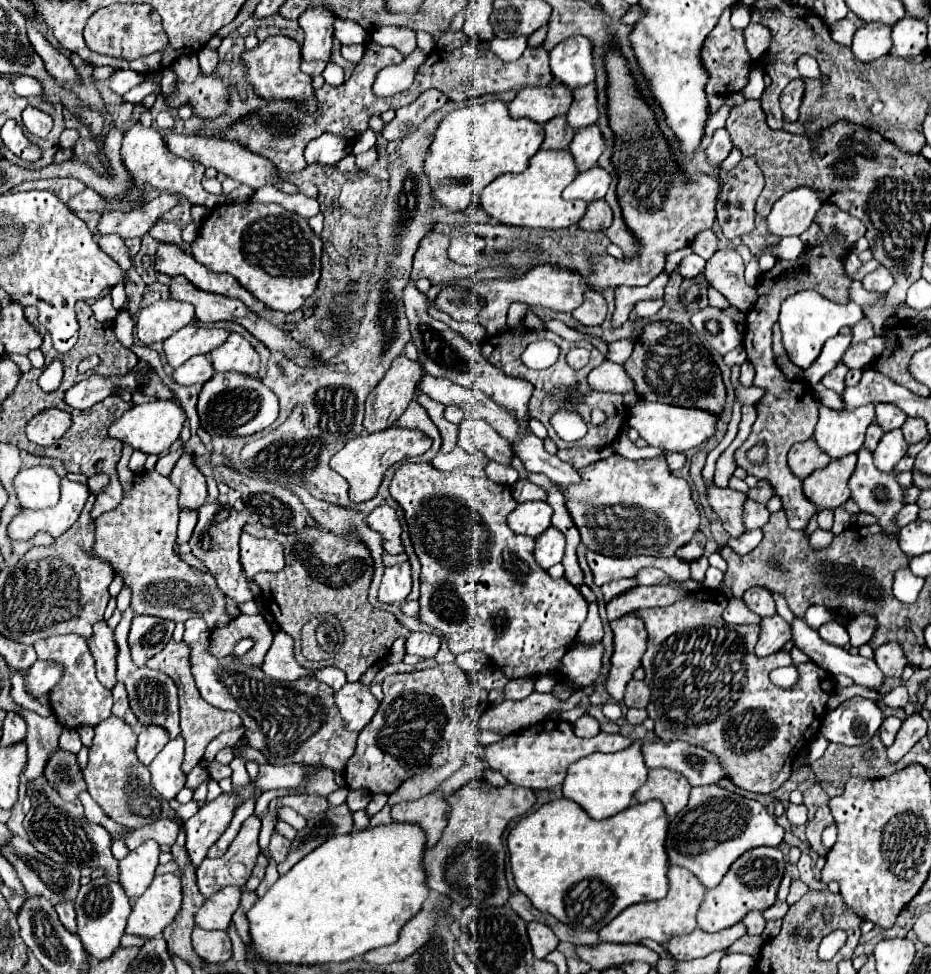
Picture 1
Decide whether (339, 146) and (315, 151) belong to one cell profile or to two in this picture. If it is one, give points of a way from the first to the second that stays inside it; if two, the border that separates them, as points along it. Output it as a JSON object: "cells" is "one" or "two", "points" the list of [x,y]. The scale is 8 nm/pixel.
{"cells":"one","points":[[315,150]]}

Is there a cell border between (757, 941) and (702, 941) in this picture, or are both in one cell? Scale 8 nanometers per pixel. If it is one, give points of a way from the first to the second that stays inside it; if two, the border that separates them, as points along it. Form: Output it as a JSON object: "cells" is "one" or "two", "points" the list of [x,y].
{"cells":"two","points":[[727,950],[732,944],[734,944],[734,942],[736,942],[738,939],[742,938],[744,935],[747,934]]}

